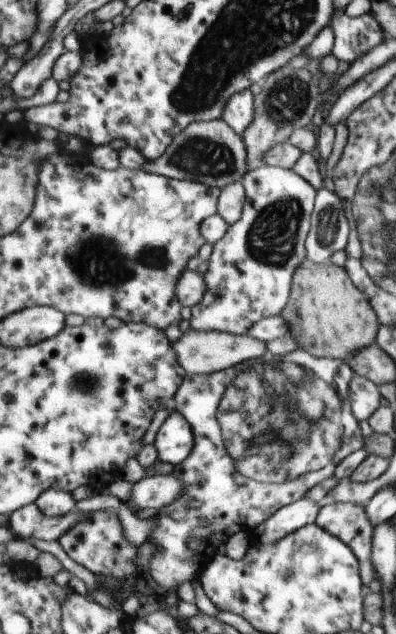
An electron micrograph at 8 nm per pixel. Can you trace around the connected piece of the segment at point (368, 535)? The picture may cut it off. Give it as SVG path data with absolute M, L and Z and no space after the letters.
M326 501L316 523L353 547L361 562L361 575L366 585L377 578L373 563L373 536L378 528L370 520L366 506Z

